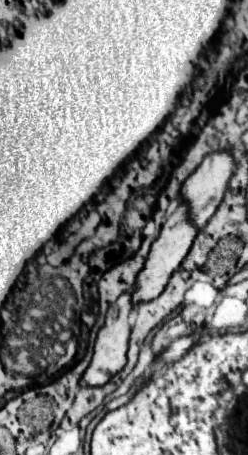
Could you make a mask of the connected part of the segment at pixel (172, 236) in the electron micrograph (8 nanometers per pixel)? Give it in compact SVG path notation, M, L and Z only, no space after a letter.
M184 203L178 205L178 209L176 209L176 211L166 219L166 223L162 225L158 239L152 243L152 247L150 247L150 251L148 251L148 257L146 257L144 267L142 267L140 273L136 275L136 283L134 283L134 287L130 289L130 293L132 293L132 303L134 303L134 305L152 301L152 299L156 299L156 297L164 291L164 287L166 287L170 275L178 269L178 265L182 263L182 259L184 259L186 253L190 251L196 233L198 233L198 229L194 229L194 227L188 223L186 205L184 205Z

